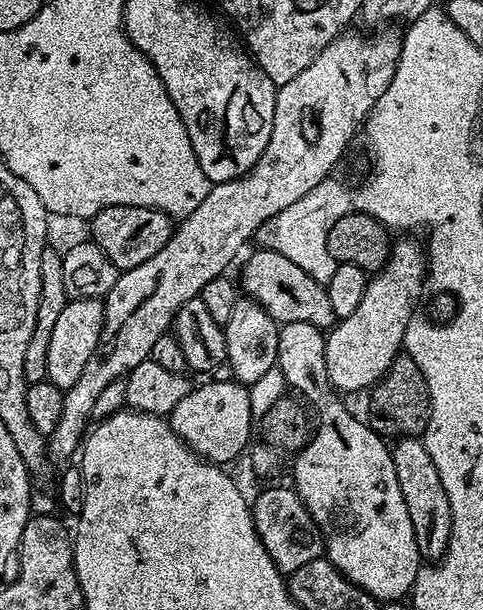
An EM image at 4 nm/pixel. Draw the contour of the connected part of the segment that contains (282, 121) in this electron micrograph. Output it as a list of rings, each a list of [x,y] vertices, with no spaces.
[[[347,31],[342,33],[296,79],[288,79],[288,83],[277,86],[275,95],[275,118],[272,119],[271,138],[268,139],[267,149],[260,155],[259,161],[245,176],[234,181],[211,184],[206,190],[204,199],[196,211],[177,222],[171,232],[168,243],[148,259],[148,263],[140,263],[140,267],[132,267],[119,272],[116,287],[108,291],[104,298],[106,314],[102,328],[102,342],[96,347],[92,359],[84,367],[84,372],[72,387],[68,387],[62,395],[64,411],[60,413],[60,423],[56,431],[48,435],[50,455],[55,462],[66,461],[70,456],[79,452],[88,426],[92,421],[92,407],[97,397],[108,387],[108,383],[121,381],[136,363],[147,360],[156,347],[156,339],[167,336],[174,316],[184,303],[194,297],[202,296],[202,288],[212,279],[223,276],[226,268],[234,261],[234,256],[245,247],[257,234],[258,228],[266,221],[271,221],[276,214],[284,211],[296,199],[304,199],[312,187],[319,185],[325,177],[335,172],[338,160],[346,153],[354,132],[363,128],[367,115],[372,107],[388,91],[388,83],[392,83],[392,75],[396,75],[396,67],[402,50],[402,37],[399,34],[378,31],[375,37],[365,37],[362,33]]]

